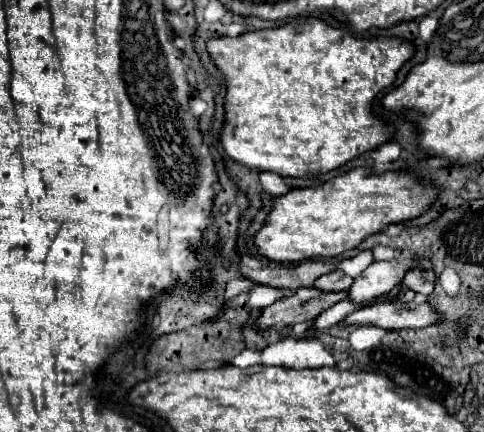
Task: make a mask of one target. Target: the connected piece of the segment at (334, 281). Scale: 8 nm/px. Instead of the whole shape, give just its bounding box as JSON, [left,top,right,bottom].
[314,269,354,293]

